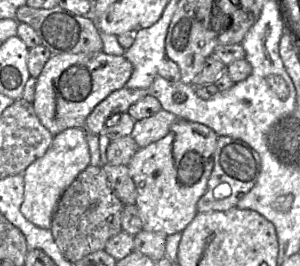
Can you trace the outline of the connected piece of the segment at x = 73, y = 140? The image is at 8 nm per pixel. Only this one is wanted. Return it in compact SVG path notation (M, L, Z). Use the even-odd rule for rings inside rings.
M73 127L54 135L45 154L24 172L24 200L20 207L23 216L37 227L50 230L52 217L62 193L88 165L90 151L83 128Z

